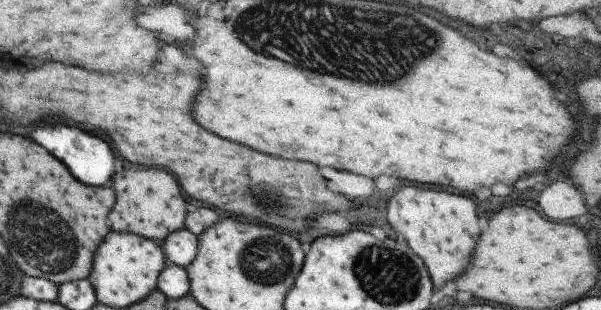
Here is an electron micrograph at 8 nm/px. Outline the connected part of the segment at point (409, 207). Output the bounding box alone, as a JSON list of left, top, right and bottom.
[386,186,479,288]

